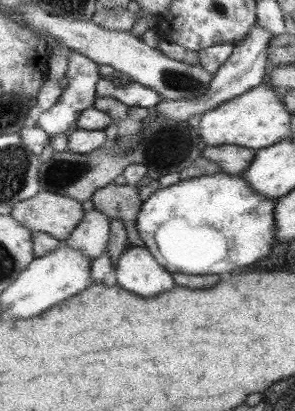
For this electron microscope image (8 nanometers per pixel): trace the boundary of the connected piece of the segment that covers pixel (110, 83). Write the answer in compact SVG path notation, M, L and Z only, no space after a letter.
M105 77L97 81L97 98L99 97L113 97L128 108L135 105L146 109L155 107L162 100L151 89L139 83L127 79L115 81Z

